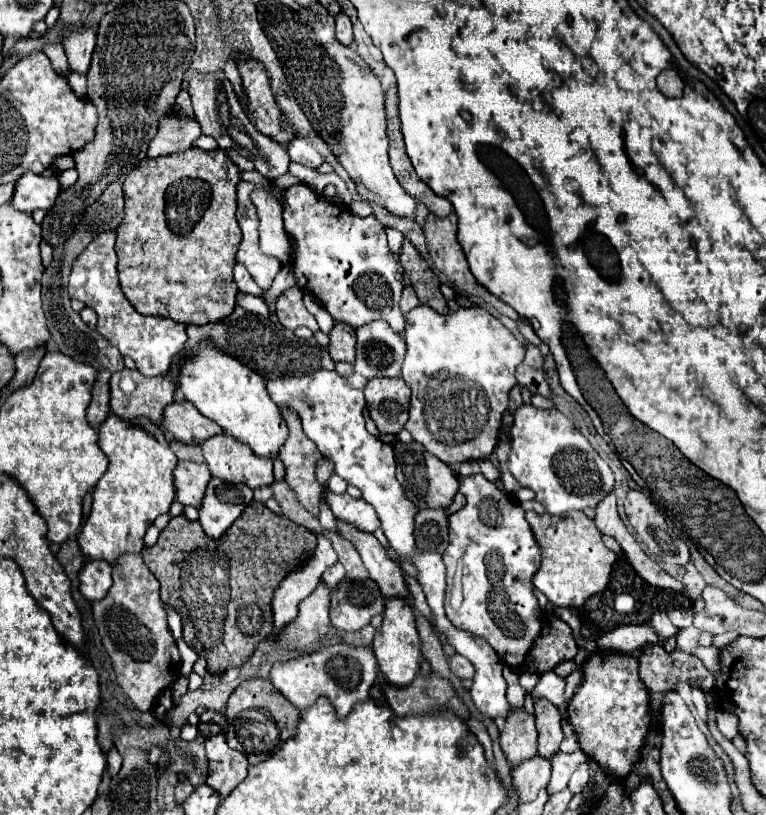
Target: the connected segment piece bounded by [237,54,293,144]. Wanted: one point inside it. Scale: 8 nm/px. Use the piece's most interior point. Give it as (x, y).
(265, 115)

